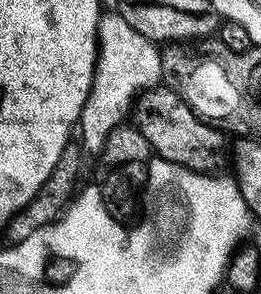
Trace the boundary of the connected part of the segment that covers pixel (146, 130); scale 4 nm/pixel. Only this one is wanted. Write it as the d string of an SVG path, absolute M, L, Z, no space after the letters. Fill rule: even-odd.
M156 87L142 94L133 109L133 124L141 131L141 135L145 135L151 144L152 154L160 161L177 163L198 173L210 174L216 172L218 165L223 165L226 161L228 164L228 138L216 126L204 121L194 109L189 108L187 101L171 88Z

